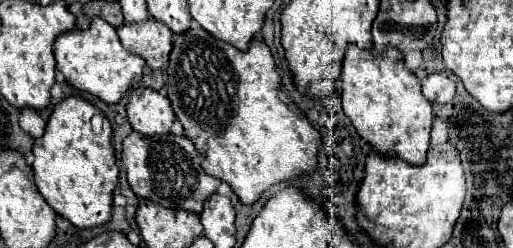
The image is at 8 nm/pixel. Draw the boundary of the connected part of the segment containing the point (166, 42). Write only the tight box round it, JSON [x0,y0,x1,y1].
[117,17,173,69]

